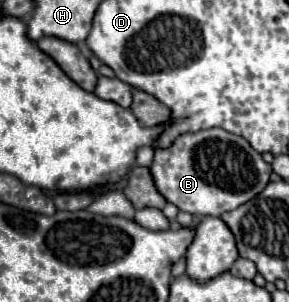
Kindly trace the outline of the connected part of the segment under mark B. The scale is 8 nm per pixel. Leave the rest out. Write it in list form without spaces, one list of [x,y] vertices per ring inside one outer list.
[[[222,128],[180,134],[168,148],[154,148],[150,174],[166,202],[192,216],[220,216],[258,196],[272,174],[272,166],[252,146]]]

